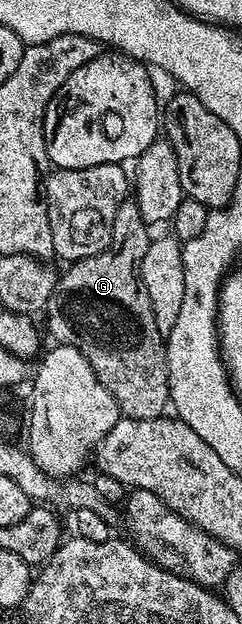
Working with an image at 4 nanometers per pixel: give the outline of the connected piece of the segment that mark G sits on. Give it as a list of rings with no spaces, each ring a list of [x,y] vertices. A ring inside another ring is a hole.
[[[124,201],[114,212],[110,244],[94,256],[71,263],[68,271],[57,277],[46,307],[51,341],[78,348],[114,396],[121,415],[134,420],[159,418],[170,406],[166,338],[154,324],[150,296],[140,283],[142,256],[146,256],[150,241],[148,230],[149,223],[142,220],[136,201]]]

